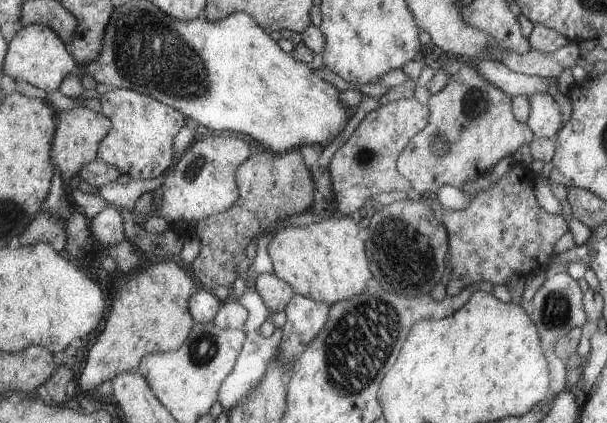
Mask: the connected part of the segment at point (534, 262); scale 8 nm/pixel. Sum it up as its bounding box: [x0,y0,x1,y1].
[442,163,573,296]

